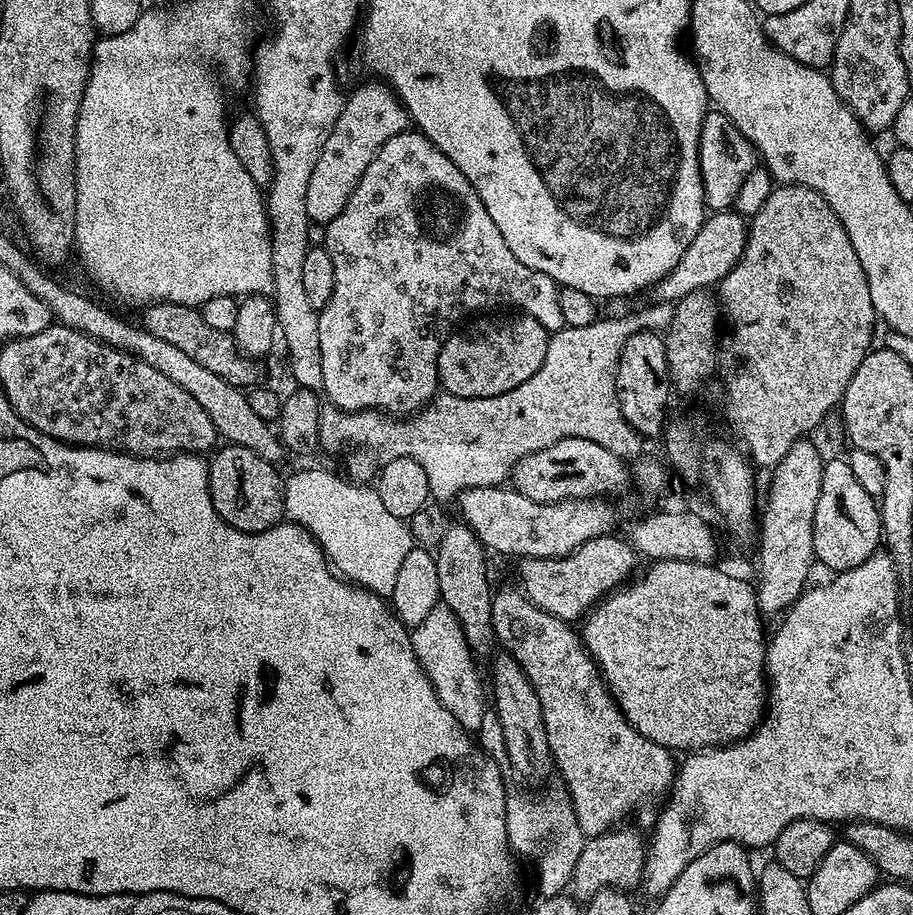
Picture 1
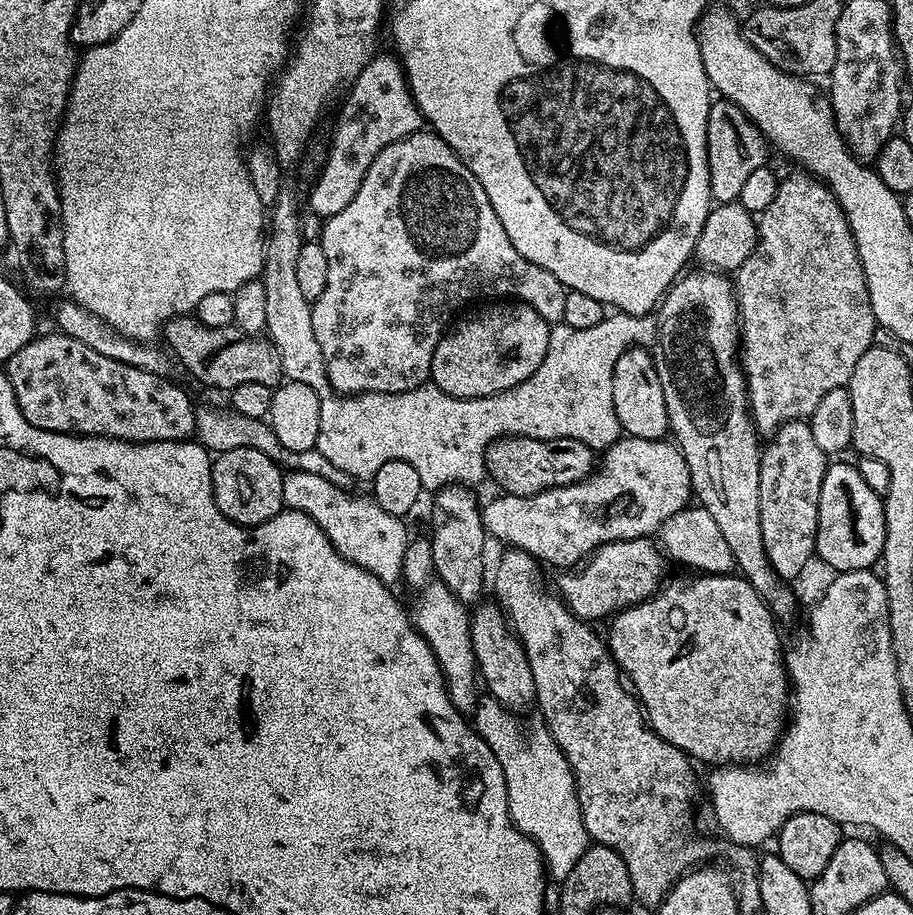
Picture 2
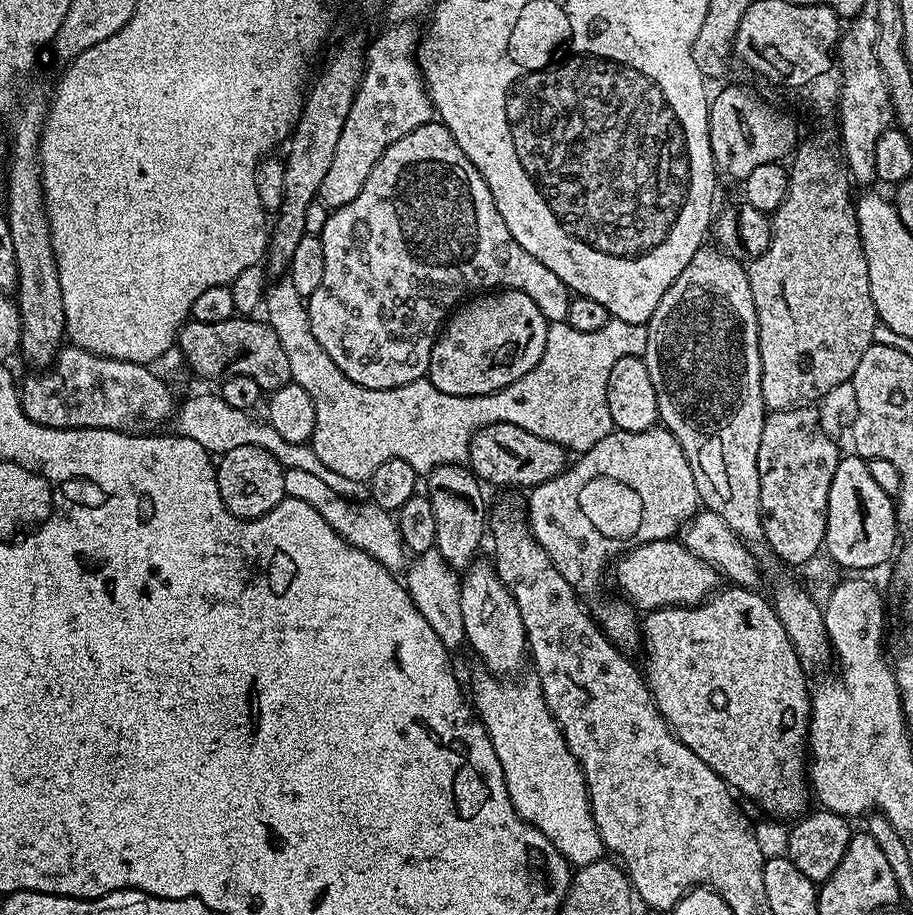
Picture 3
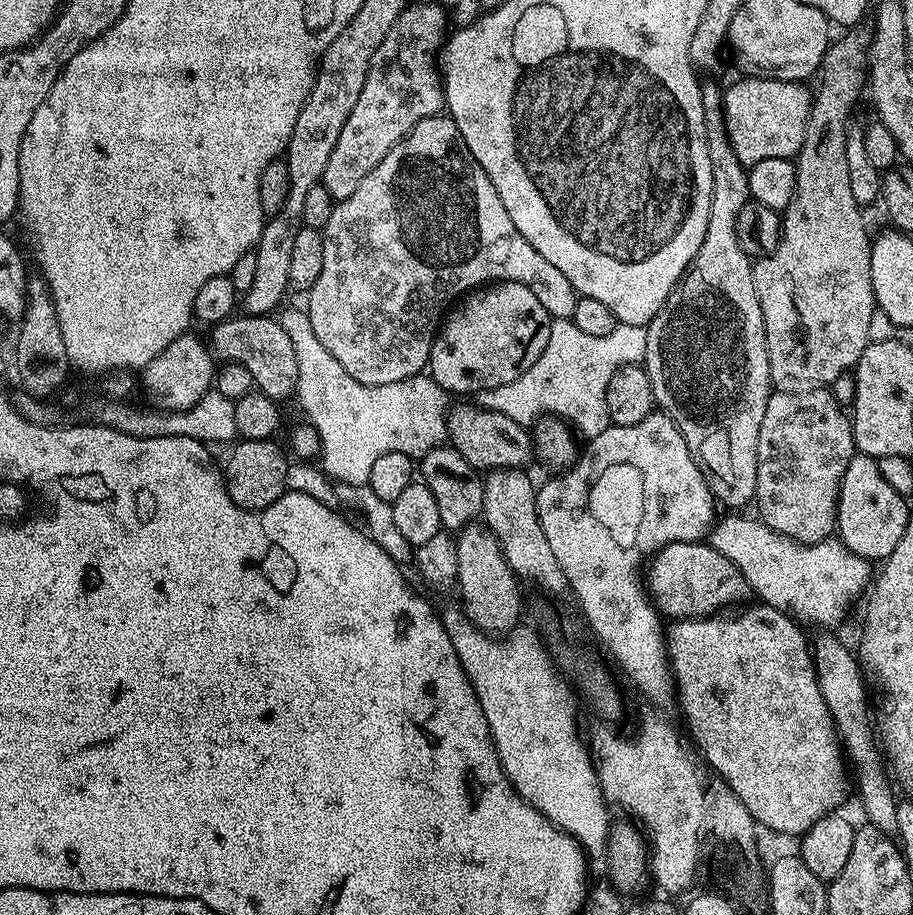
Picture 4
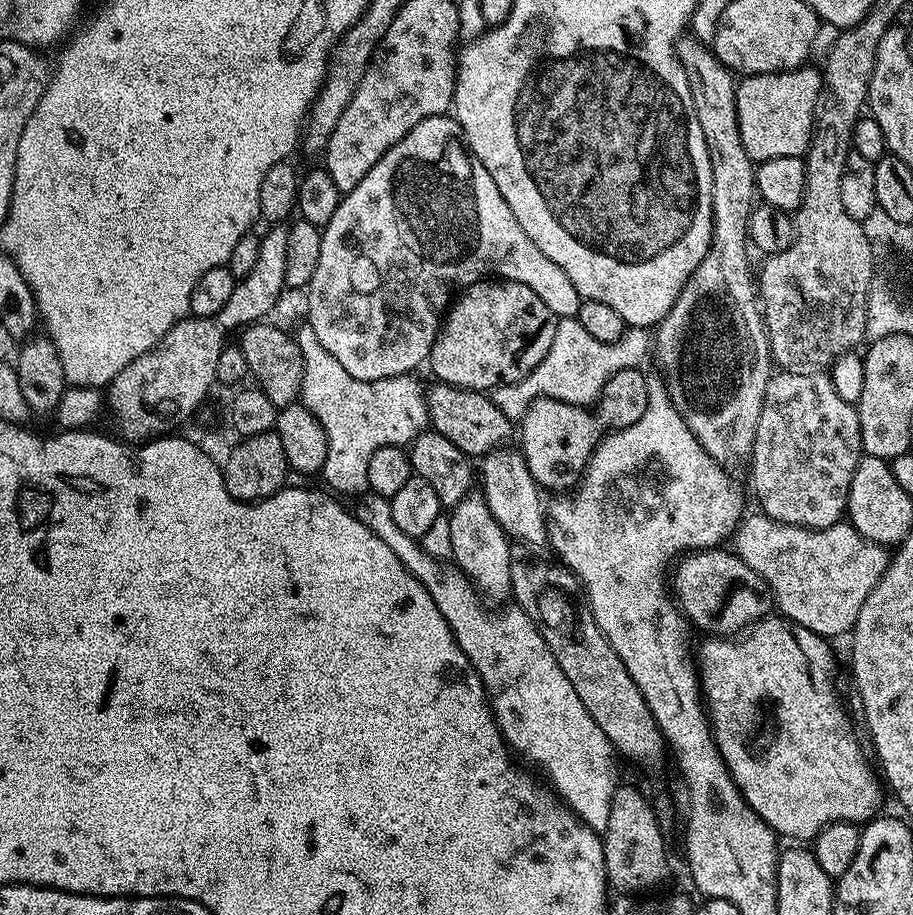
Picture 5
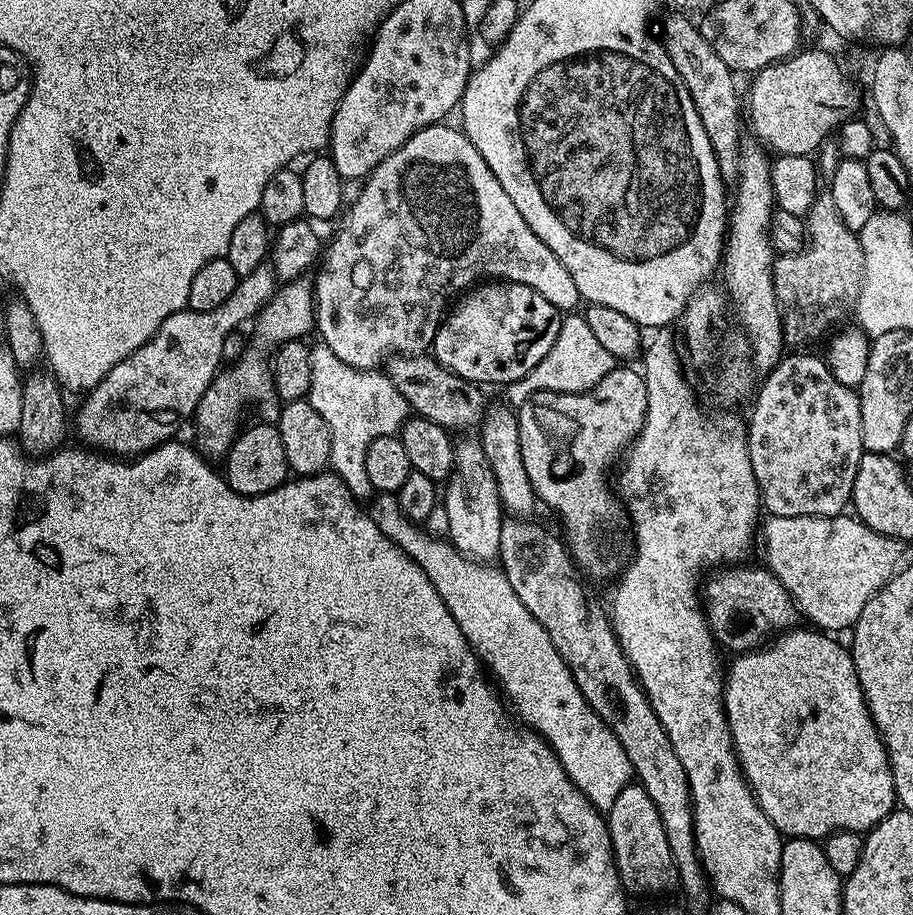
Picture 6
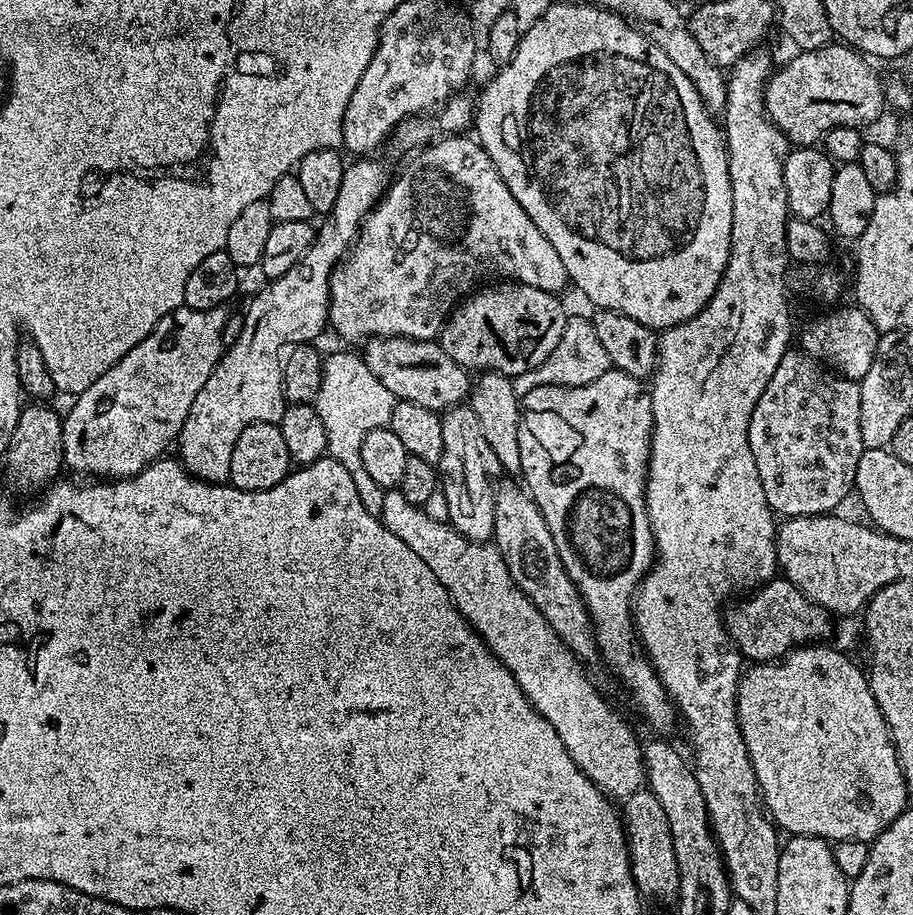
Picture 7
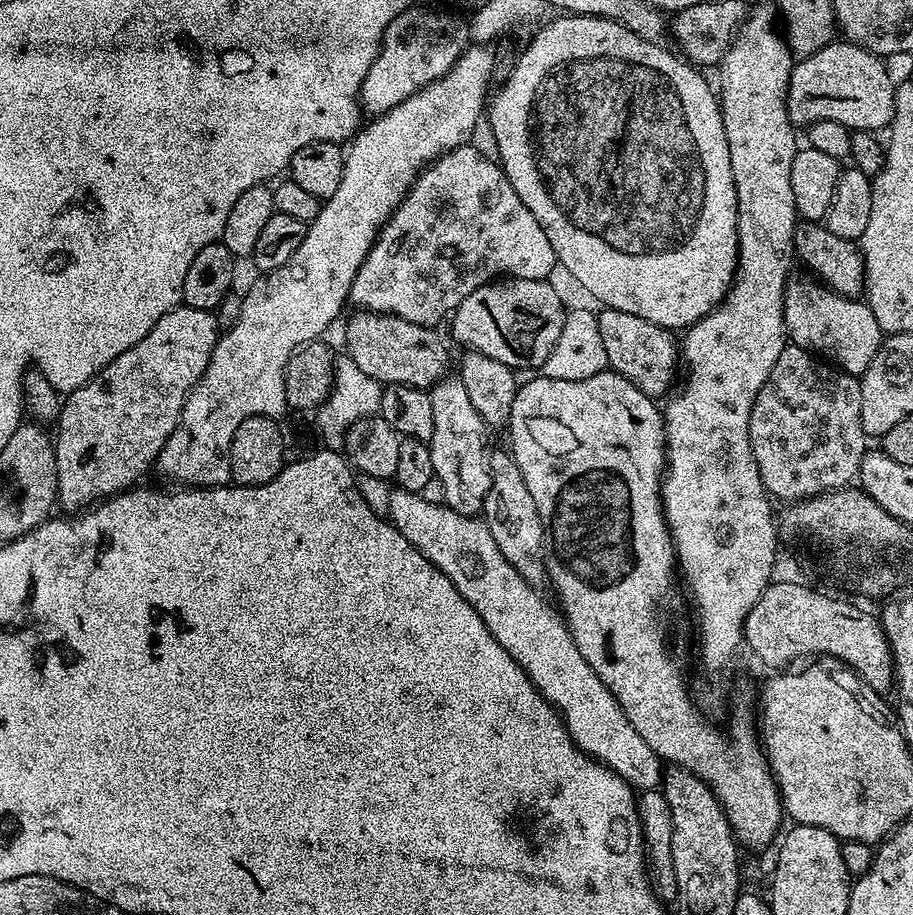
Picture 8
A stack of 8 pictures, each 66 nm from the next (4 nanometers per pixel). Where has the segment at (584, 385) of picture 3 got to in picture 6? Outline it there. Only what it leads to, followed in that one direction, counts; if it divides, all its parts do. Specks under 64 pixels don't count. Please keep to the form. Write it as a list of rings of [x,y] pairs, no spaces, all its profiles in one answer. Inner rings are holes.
[[[565,315],[560,322],[558,338],[554,338],[554,346],[550,346],[546,358],[542,358],[542,362],[538,362],[538,366],[534,366],[534,370],[527,372],[521,380],[507,385],[507,403],[512,406],[525,404],[535,392],[589,392],[617,364],[618,361],[610,354],[610,350],[605,350],[598,343],[598,338],[594,338],[583,315]],[[316,342],[310,348],[310,390],[306,399],[329,427],[331,471],[342,478],[357,501],[367,501],[374,489],[366,475],[366,450],[374,438],[397,435],[408,420],[410,409],[402,390],[383,371],[350,366],[323,342]]]

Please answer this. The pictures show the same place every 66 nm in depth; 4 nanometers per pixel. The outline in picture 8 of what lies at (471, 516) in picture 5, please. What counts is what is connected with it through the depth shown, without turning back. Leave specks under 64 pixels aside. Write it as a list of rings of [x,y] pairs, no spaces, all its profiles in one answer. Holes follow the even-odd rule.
[[[448,374],[430,389],[434,410],[434,434],[427,440],[435,479],[444,491],[443,503],[463,516],[479,517],[492,481],[492,457],[484,420],[474,410],[459,375]]]

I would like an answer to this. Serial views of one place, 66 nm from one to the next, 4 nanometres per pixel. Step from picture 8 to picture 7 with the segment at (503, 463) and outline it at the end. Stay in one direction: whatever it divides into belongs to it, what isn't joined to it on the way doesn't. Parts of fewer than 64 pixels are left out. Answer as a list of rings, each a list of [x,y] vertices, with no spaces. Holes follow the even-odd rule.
[[[504,478],[496,485],[496,501],[494,502],[494,546],[502,554],[506,562],[506,570],[510,570],[510,578],[538,606],[538,614],[550,622],[554,634],[562,638],[562,642],[582,662],[597,659],[596,633],[592,630],[592,620],[588,617],[588,607],[578,594],[570,574],[566,574],[564,564],[558,558],[554,538],[550,534],[550,526],[546,526],[546,518],[538,510],[532,497],[515,479]]]

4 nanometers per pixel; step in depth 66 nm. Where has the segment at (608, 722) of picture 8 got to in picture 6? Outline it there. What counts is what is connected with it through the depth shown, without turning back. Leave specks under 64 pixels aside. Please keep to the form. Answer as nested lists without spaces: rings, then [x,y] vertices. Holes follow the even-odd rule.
[[[381,492],[371,504],[370,515],[374,526],[378,526],[378,530],[382,530],[382,534],[386,534],[386,538],[397,544],[411,560],[418,562],[426,578],[434,582],[438,598],[446,602],[446,610],[450,610],[454,622],[458,622],[462,634],[466,634],[466,642],[470,642],[470,646],[480,657],[480,663],[494,677],[499,691],[506,697],[519,723],[538,733],[552,747],[558,762],[564,767],[576,789],[600,809],[601,813],[609,813],[618,794],[633,783],[634,773],[630,758],[614,730],[586,702],[586,698],[582,698],[582,690],[578,690],[578,682],[574,682],[562,654],[558,654],[554,642],[550,642],[550,634],[546,634],[542,622],[538,622],[538,618],[534,618],[534,614],[530,614],[526,606],[522,606],[522,598],[514,594],[514,586],[510,586],[504,569],[492,562],[472,560],[458,552],[447,539],[432,535],[402,512],[393,493]]]

